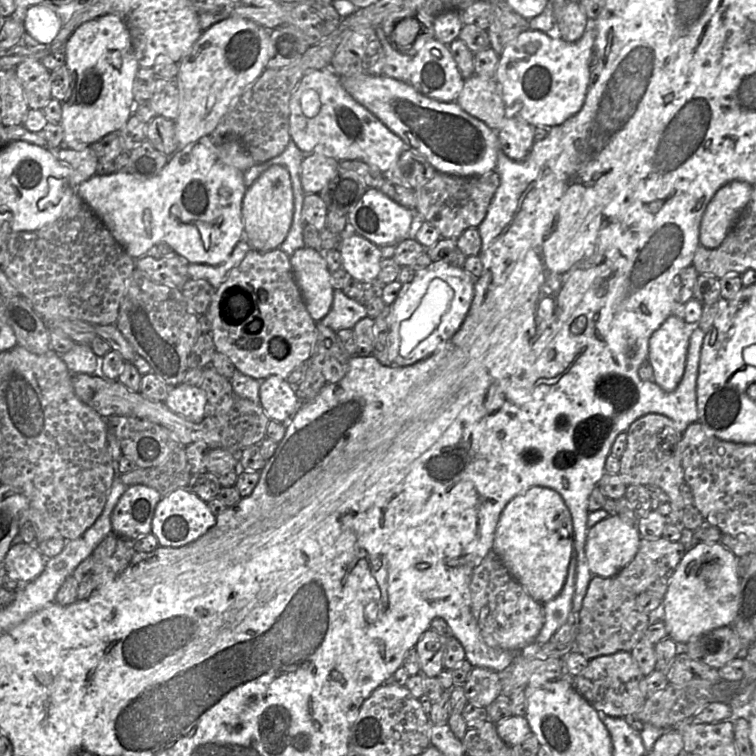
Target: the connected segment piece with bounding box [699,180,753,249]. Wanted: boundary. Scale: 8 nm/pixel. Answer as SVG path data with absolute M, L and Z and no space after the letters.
M739 180L731 181L717 190L701 219L701 246L715 249L723 243L749 203L752 190L752 185Z

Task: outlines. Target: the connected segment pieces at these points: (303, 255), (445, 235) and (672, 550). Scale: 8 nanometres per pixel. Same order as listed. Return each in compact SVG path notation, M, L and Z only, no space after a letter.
M304 247L290 256L297 284L301 290L307 311L316 322L329 313L334 297L334 288L323 252Z
M436 171L430 181L415 190L415 213L423 221L432 224L443 239L457 239L466 229L480 225L499 185L500 176L497 171L470 177Z
M641 539L636 556L616 578L635 595L651 591L663 601L670 579L686 552L679 541Z

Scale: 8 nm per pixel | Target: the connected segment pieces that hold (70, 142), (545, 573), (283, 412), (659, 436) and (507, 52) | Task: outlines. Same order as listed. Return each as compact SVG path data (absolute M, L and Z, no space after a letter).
M107 14L81 24L64 46L65 66L71 74L69 97L62 103L63 143L66 148L83 149L112 132L119 132L134 112L133 84L139 64L129 29L120 15Z
M532 487L513 498L502 511L492 551L525 591L544 604L561 592L573 547L572 518L562 497L553 489Z
M269 376L261 381L259 396L268 418L280 423L287 423L301 406L295 387L278 376Z
M656 413L642 416L633 422L628 430L627 445L620 458L619 475L623 482L629 485L653 485L661 488L669 497L672 508L684 514L685 504L680 494L680 487L684 483L682 468L682 435L674 421Z
M590 26L580 40L568 43L528 29L509 43L499 57L495 79L508 113L532 126L557 126L583 107L597 32Z

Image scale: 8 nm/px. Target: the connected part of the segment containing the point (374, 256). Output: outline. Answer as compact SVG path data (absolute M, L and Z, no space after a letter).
M348 230L341 237L338 250L342 258L342 268L363 284L369 284L378 278L382 260L381 249Z

